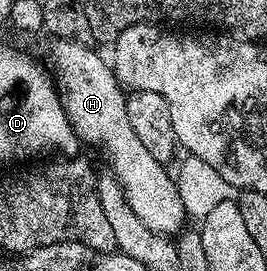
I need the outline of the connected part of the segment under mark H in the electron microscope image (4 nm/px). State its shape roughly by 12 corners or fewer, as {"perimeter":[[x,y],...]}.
{"perimeter":[[52,40],[47,61],[80,142],[107,153],[133,215],[175,235],[188,213],[129,124],[114,68]]}

